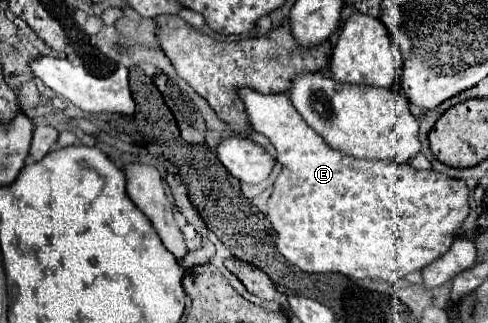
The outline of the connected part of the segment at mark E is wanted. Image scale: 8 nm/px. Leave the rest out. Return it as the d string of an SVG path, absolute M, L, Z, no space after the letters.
M243 89L239 95L253 129L269 137L277 149L277 163L283 165L267 201L267 219L275 231L277 249L289 263L309 273L343 273L351 279L369 277L397 283L407 273L431 265L451 247L455 233L471 213L469 189L463 179L437 171L417 171L411 165L393 161L353 159L341 151L333 151L299 117L287 95L263 95L251 89Z

